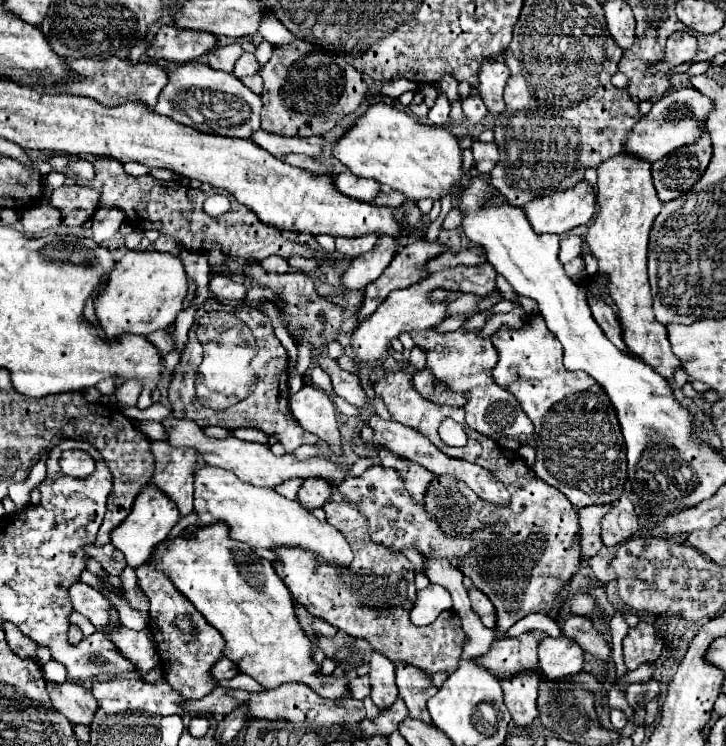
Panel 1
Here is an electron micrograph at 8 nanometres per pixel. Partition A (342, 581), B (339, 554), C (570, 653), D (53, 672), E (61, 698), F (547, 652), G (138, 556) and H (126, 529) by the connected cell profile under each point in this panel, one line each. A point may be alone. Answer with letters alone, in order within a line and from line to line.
A
B
C F
D
E
G H

